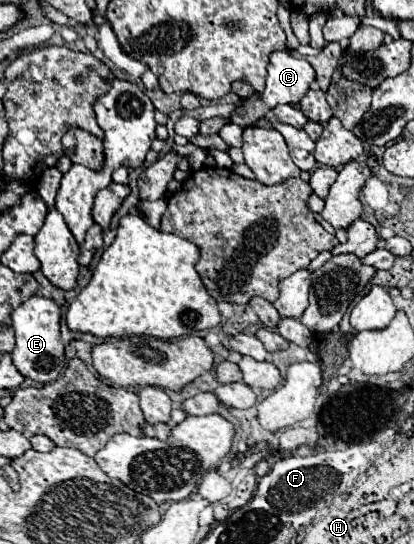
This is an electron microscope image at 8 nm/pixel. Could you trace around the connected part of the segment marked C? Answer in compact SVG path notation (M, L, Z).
M276 51L270 55L266 89L262 101L274 109L276 105L288 103L298 105L314 81L314 69L306 59L294 57L288 51Z

